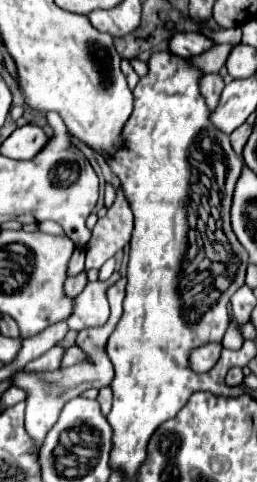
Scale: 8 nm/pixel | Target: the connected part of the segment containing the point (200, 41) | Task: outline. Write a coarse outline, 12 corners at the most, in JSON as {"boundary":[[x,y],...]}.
{"boundary":[[176,33],[170,51],[178,57],[200,55],[214,41],[202,33]]}

